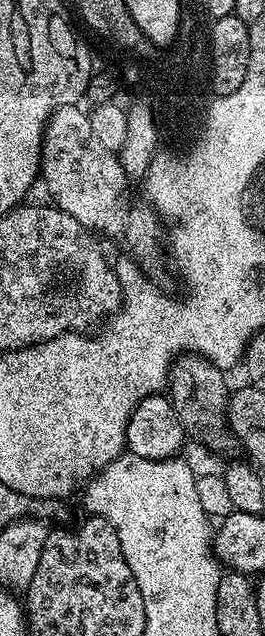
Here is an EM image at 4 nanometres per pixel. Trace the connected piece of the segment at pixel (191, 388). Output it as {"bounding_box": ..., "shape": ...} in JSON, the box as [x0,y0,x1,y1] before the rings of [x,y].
{"bounding_box":[167,354,239,454],"shape":[[[183,354],[179,358],[173,359],[173,367],[169,369],[169,384],[167,387],[167,397],[173,403],[175,412],[183,424],[186,435],[190,439],[198,438],[209,450],[214,450],[217,454],[229,454],[233,449],[238,449],[239,438],[229,429],[229,396],[231,386],[225,383],[226,371],[220,370],[215,364],[211,364],[200,354]]]}

